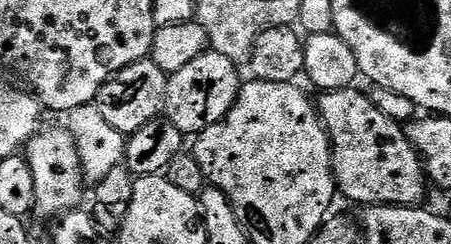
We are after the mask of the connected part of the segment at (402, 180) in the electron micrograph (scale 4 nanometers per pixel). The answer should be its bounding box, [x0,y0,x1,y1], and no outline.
[318,86,430,207]

